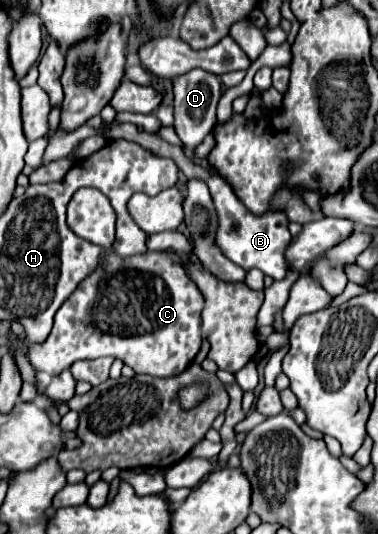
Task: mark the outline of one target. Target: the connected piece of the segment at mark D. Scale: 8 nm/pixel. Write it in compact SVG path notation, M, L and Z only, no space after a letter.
M192 69L174 79L174 129L184 149L196 149L216 125L216 105L222 95L222 83L216 75L202 69Z

